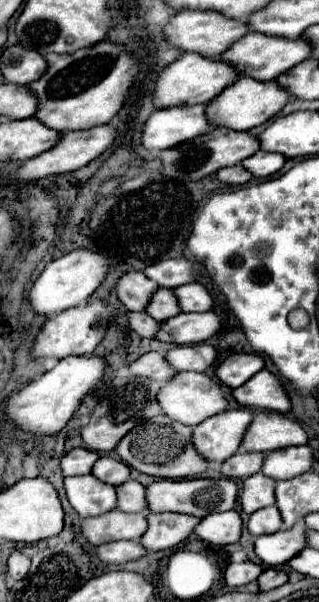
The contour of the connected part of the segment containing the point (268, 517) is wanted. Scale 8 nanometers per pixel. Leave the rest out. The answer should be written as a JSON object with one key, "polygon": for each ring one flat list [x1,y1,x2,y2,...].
{"polygon":[[276,505,272,507,264,507,264,509,258,509,250,515,250,521,248,521,248,531,258,537,258,535,268,535,268,533,276,533,282,529,282,517,280,517,280,511]]}

